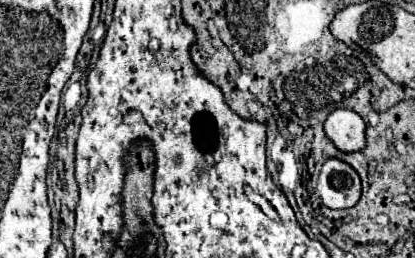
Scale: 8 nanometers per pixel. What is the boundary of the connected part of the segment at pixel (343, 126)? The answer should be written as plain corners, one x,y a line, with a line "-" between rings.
333,110
325,120
325,134
341,152
355,152
365,146
365,122
353,110

